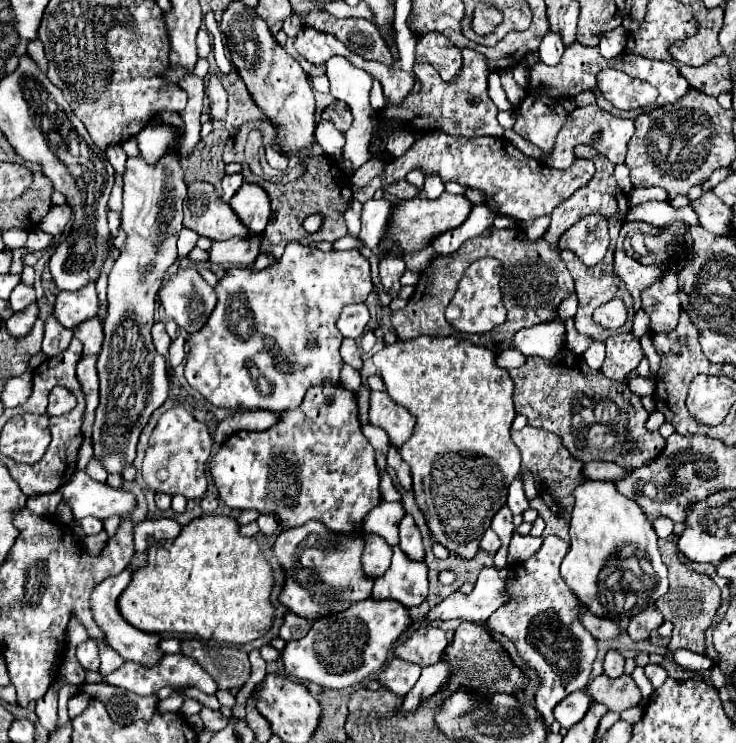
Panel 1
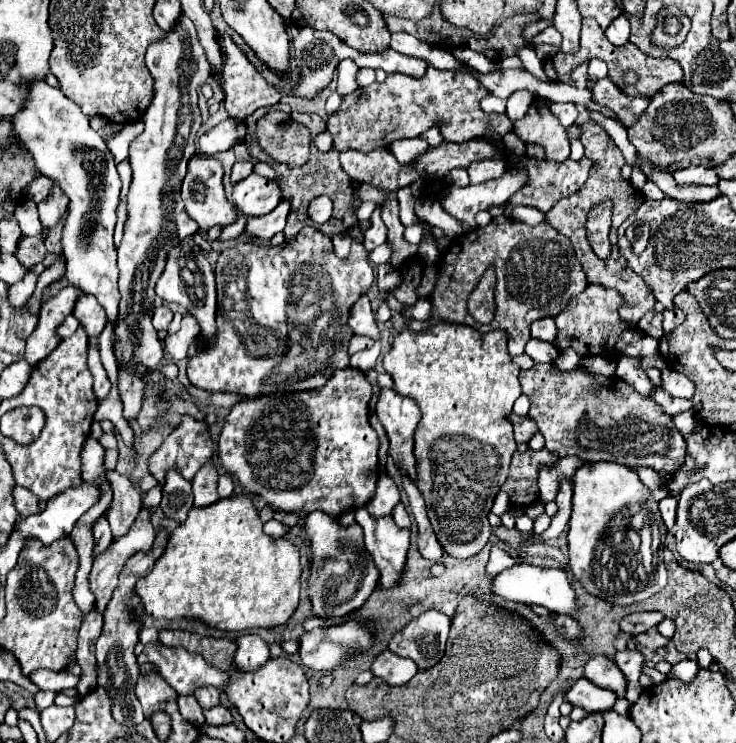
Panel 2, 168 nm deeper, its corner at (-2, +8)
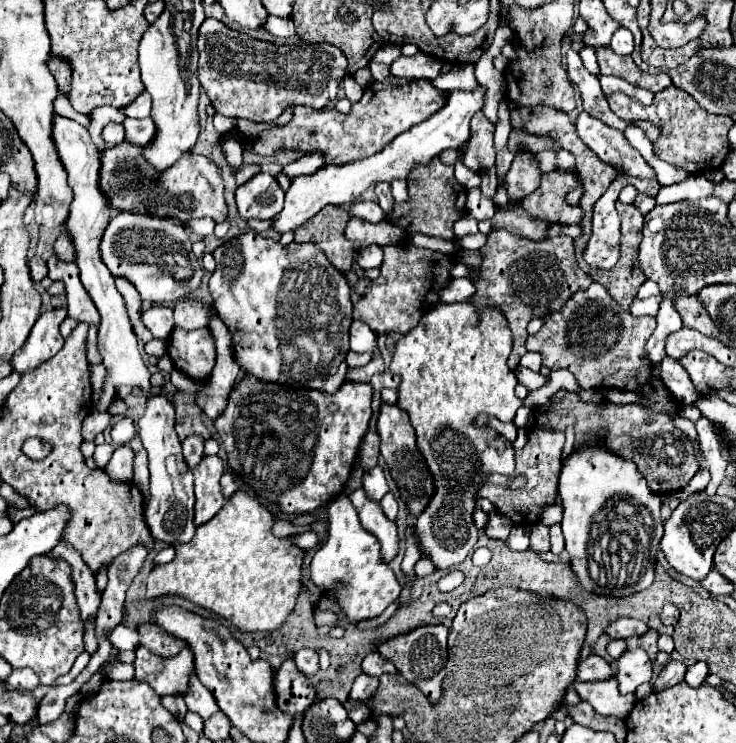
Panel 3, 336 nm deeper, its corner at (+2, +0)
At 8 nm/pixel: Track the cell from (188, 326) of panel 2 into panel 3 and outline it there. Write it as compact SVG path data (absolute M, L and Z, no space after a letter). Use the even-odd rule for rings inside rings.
M182 300L182 302L174 304L174 322L182 330L204 328L210 314L214 314L214 310L208 304L202 304L202 302Z

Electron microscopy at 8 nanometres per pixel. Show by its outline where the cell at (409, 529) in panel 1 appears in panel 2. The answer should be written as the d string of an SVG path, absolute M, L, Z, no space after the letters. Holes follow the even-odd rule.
M400 502L400 506L394 508L394 514L392 514L394 522L400 526L400 528L410 528L410 518L408 518L408 512L404 508L404 504Z

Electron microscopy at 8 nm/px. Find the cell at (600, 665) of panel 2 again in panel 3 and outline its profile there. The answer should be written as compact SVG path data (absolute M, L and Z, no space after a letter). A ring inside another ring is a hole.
M590 654L582 662L578 662L578 680L582 682L598 682L598 680L602 682L602 680L610 680L612 676L614 676L612 666L596 654Z

